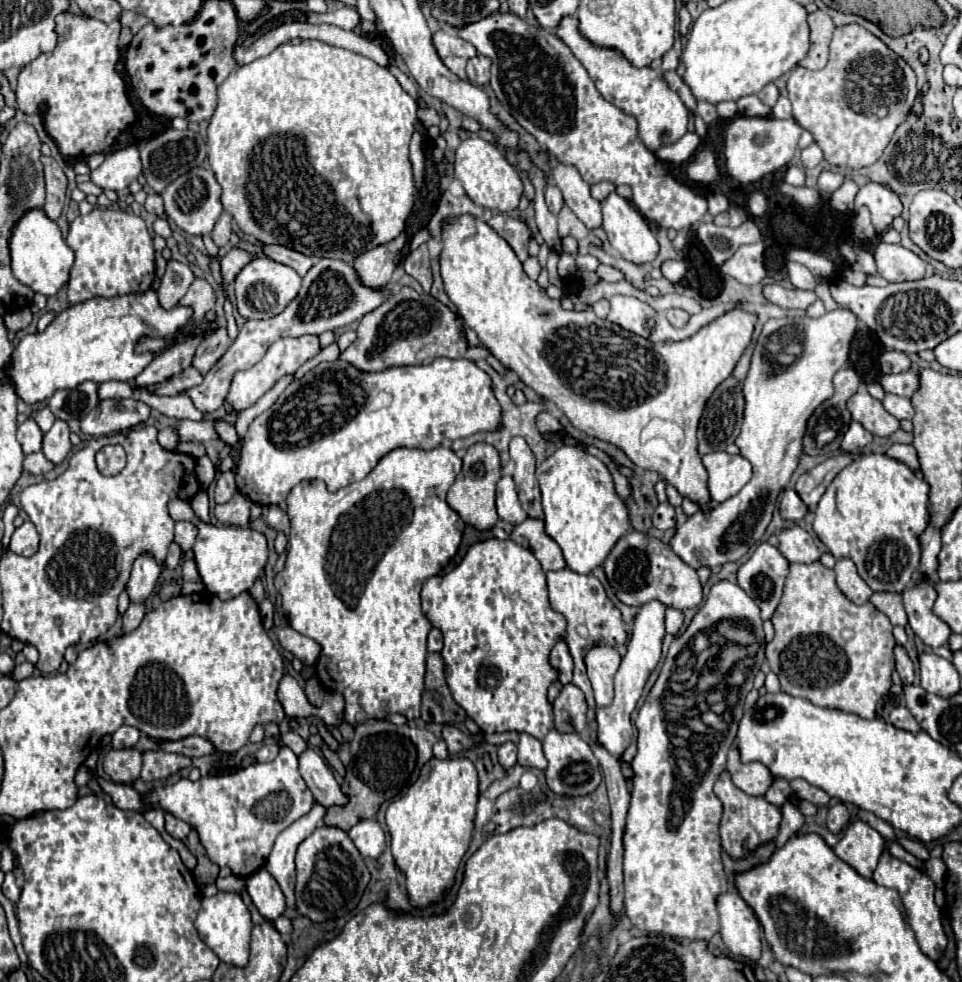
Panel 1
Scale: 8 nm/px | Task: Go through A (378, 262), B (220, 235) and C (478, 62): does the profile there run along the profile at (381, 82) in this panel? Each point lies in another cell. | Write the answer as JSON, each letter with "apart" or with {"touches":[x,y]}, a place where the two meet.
{"A":{"touches":[379,245]},"B":{"touches":[230,214]},"C":"apart"}

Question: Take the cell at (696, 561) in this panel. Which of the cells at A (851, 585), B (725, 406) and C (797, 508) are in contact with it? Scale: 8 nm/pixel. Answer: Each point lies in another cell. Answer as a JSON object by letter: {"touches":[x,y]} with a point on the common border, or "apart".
{"A":"apart","B":{"touches":[743,411]},"C":{"touches":[779,497]}}

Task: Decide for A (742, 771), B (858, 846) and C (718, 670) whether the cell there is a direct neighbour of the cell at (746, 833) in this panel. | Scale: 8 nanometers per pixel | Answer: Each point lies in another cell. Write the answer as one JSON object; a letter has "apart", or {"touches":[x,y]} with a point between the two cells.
{"A":{"touches":[739,787]},"B":"apart","C":{"touches":[721,807]}}

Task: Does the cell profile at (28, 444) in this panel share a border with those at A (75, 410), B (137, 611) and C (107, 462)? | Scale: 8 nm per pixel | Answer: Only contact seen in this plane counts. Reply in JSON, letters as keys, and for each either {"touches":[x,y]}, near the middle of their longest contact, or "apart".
{"A":"apart","B":"apart","C":"apart"}

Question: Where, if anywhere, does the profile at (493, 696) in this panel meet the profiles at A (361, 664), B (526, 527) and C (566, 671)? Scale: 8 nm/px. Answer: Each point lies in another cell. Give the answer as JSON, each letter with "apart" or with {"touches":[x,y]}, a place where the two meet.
{"A":{"touches":[420,601]},"B":{"touches":[531,553]},"C":{"touches":[551,662]}}

